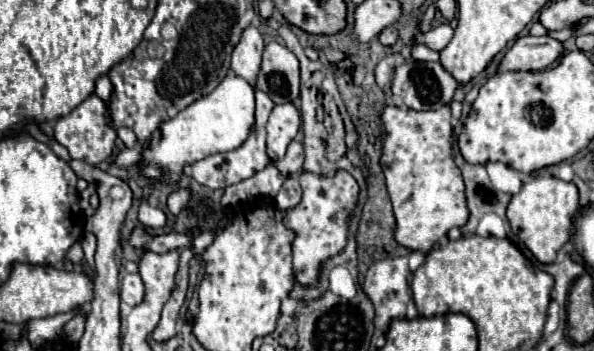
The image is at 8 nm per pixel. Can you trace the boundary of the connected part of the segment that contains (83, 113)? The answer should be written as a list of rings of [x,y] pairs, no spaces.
[[[90,95],[74,111],[70,111],[66,117],[60,117],[54,123],[54,137],[60,145],[68,149],[72,159],[98,165],[112,155],[114,145],[116,145],[116,129],[112,129],[110,123],[112,123],[112,117],[108,115],[108,103],[102,101],[98,95]]]

